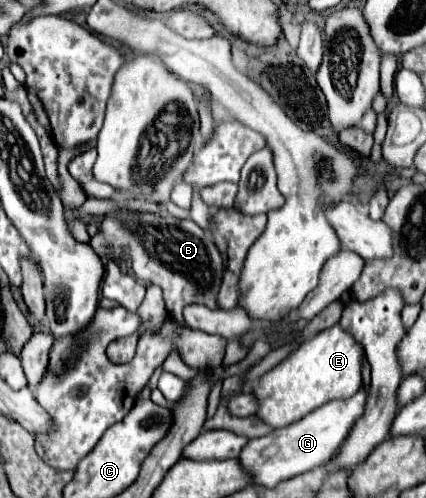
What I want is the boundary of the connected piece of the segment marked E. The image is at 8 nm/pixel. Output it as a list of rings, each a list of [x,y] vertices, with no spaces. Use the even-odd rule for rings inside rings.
[[[338,324],[304,340],[290,356],[266,372],[252,390],[258,404],[258,420],[270,428],[284,428],[330,400],[352,398],[362,386],[362,346]]]

